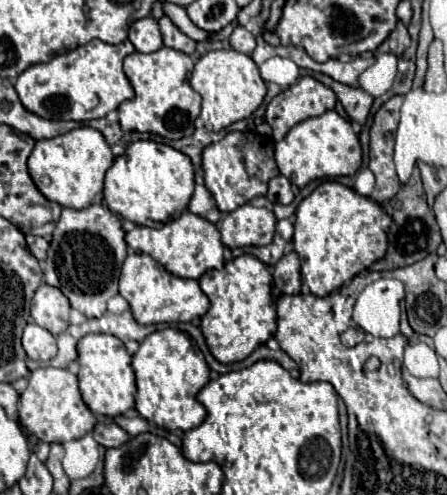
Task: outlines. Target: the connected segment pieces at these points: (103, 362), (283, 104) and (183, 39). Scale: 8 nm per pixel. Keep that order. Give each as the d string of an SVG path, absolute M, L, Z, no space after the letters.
M85 335L77 343L77 363L79 363L79 391L85 405L93 413L103 413L107 417L123 415L133 407L135 397L135 375L131 369L131 357L125 345L113 335Z
M309 75L301 77L267 105L267 123L273 129L273 139L281 141L293 125L323 115L333 109L335 103L335 93L329 87Z
M163 15L159 19L159 29L161 29L161 35L163 35L163 45L165 47L183 51L187 55L193 55L195 53L195 41L189 39L185 33L181 33L179 27L173 25L173 21L167 15Z

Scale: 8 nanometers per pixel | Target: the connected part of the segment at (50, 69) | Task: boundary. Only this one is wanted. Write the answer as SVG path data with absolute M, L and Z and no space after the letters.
M99 39L87 47L79 47L57 55L49 63L31 65L23 75L17 77L15 89L23 107L43 119L57 121L91 121L105 117L117 109L121 101L135 95L127 75L123 73L123 59L135 51L131 41L109 45Z

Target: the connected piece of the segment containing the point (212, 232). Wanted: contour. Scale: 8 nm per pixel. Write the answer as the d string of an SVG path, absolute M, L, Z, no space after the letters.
M183 211L179 219L165 223L159 229L151 227L135 227L125 235L127 245L135 253L147 253L151 255L159 265L163 265L169 273L185 279L199 279L209 269L223 269L225 265L225 245L221 243L219 229L207 221L205 217L193 215L191 211Z

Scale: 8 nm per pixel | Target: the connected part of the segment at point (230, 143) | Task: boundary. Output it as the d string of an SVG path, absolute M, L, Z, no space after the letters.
M227 133L219 143L211 143L203 149L203 179L207 191L213 195L215 205L221 213L231 213L237 207L245 205L253 197L267 193L269 179L279 175L279 169L273 159L275 141L257 133Z

